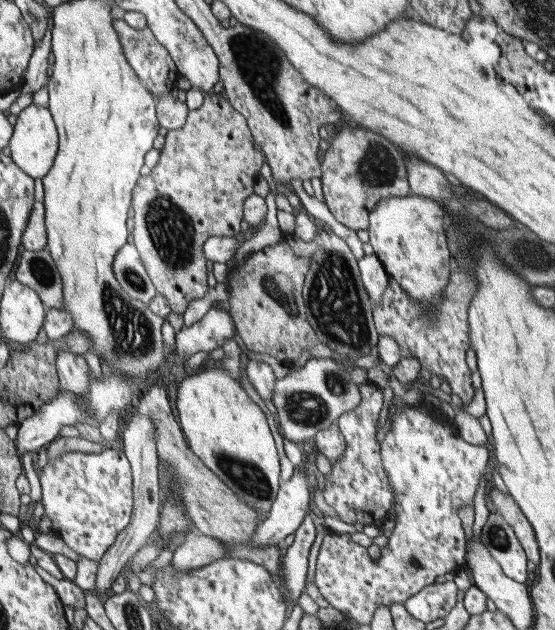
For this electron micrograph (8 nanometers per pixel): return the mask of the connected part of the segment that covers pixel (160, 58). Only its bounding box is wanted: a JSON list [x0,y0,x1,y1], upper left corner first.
[114,19,178,97]

